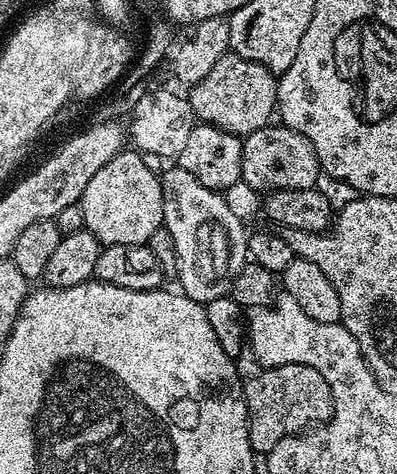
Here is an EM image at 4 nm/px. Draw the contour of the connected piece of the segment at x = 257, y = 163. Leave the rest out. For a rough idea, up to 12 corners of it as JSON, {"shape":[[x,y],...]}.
{"shape":[[283,124],[243,139],[243,185],[310,190],[314,148]]}

